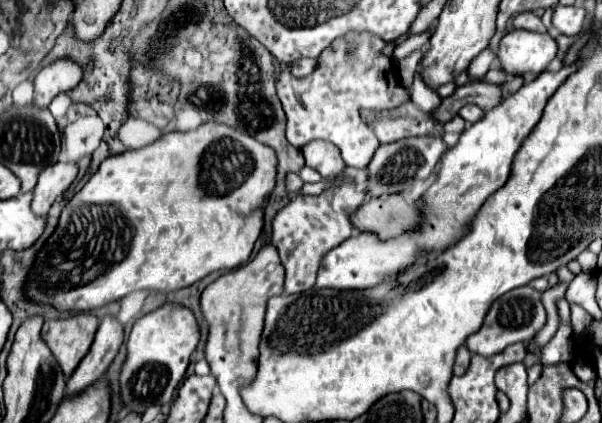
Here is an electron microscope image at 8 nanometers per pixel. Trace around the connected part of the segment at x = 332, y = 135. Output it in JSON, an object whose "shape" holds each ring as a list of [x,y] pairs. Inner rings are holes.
{"shape":[[[348,32],[346,36],[336,38],[318,56],[318,64],[316,64],[312,74],[308,74],[304,78],[296,78],[290,72],[290,64],[282,66],[282,70],[278,74],[278,80],[276,80],[276,92],[278,92],[278,98],[284,106],[286,120],[288,120],[286,138],[294,148],[304,148],[312,140],[328,140],[334,146],[338,146],[346,166],[356,166],[356,168],[366,168],[368,166],[368,162],[372,160],[372,156],[374,156],[376,148],[380,146],[380,142],[376,140],[374,130],[368,128],[368,124],[360,118],[358,110],[360,108],[398,108],[398,106],[402,106],[410,100],[408,88],[404,88],[398,80],[392,56],[382,54],[384,48],[386,48],[386,42],[376,34]]]}

